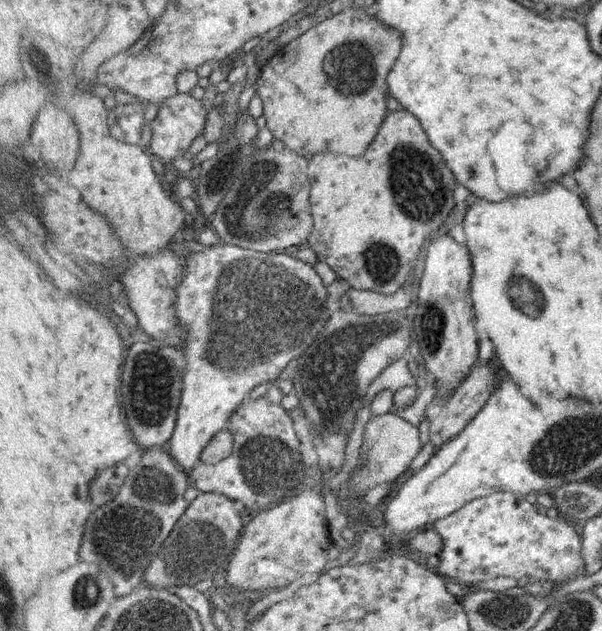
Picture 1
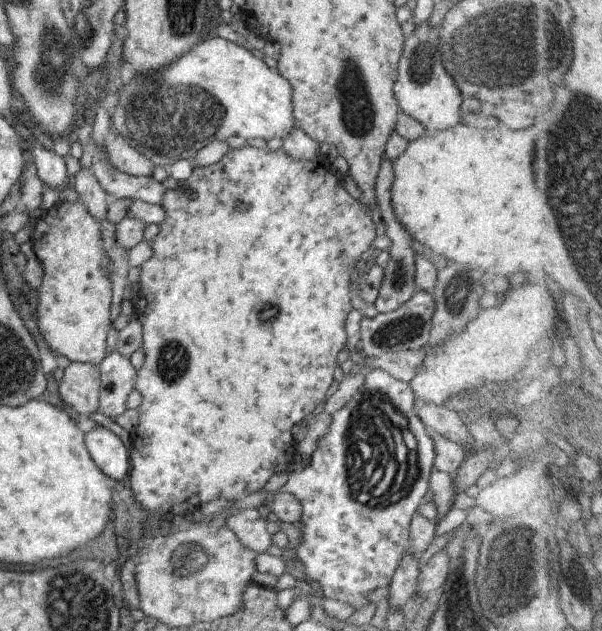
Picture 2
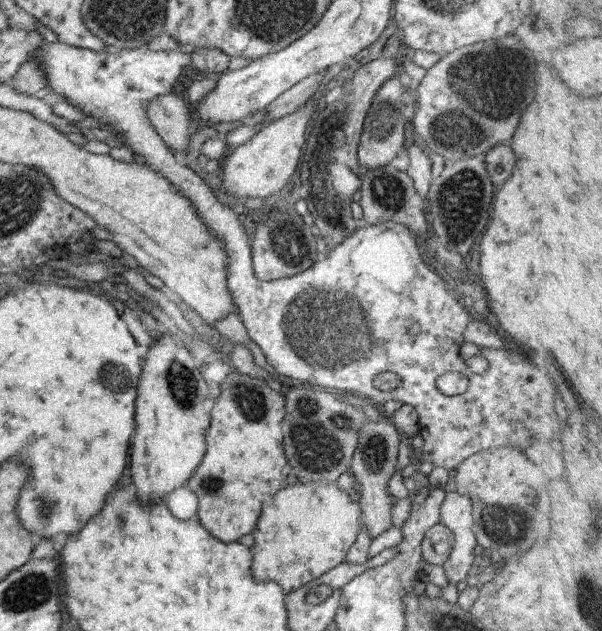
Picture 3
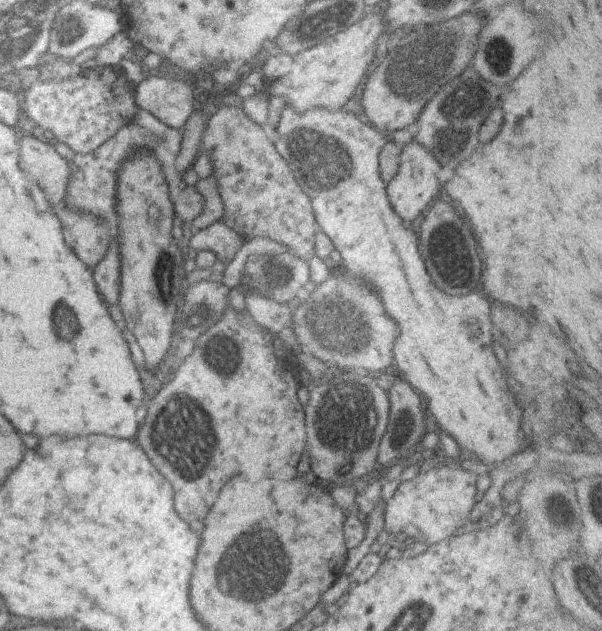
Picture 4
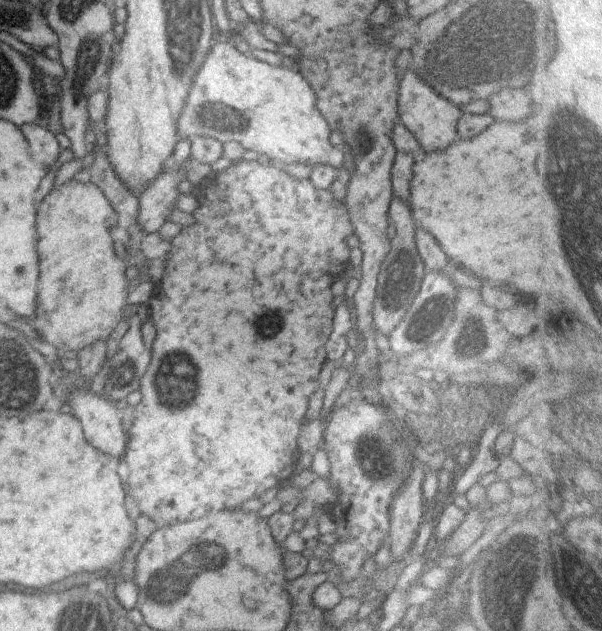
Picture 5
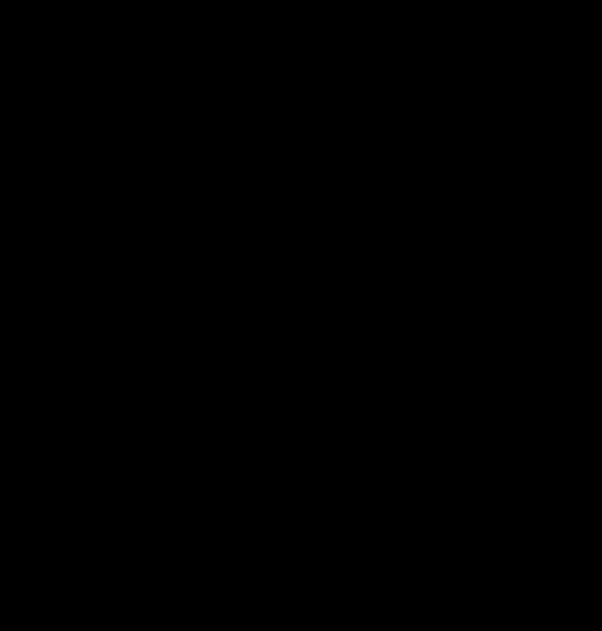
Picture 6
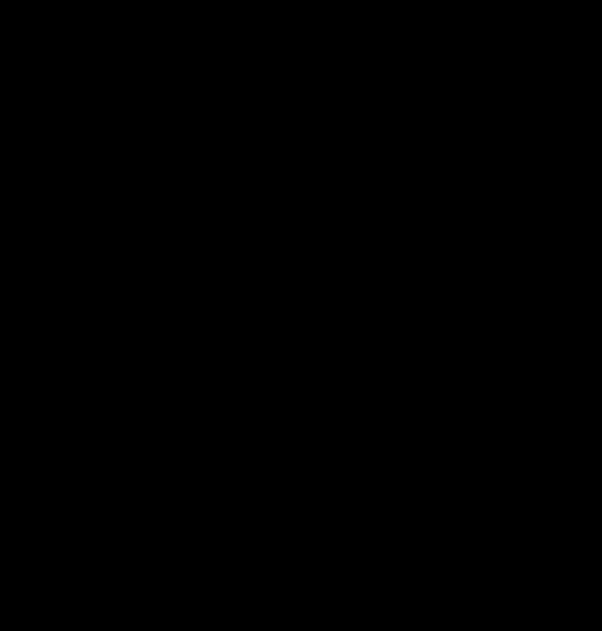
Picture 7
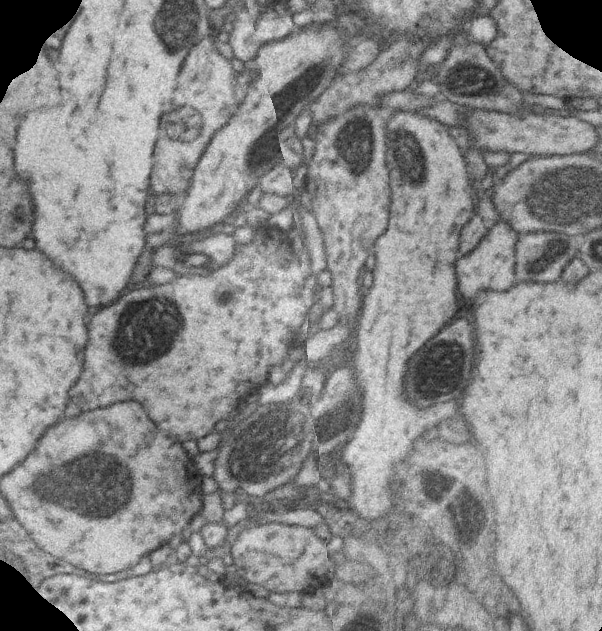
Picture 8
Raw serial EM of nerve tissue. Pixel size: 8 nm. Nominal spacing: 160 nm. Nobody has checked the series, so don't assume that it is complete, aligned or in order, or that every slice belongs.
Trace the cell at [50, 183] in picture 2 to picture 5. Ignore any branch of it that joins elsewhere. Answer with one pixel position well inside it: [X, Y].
[43, 145]

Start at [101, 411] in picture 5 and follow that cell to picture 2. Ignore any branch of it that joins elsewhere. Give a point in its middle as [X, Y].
[107, 452]

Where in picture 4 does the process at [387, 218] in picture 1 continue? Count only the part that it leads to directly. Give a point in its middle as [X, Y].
[236, 396]

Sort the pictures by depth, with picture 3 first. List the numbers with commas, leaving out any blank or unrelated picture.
3, 1, 4, 8, 5, 2

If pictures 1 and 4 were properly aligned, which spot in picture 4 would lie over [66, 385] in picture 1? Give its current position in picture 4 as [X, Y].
[534, 239]

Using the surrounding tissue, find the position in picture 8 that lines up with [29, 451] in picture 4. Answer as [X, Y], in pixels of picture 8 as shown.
[8, 256]

